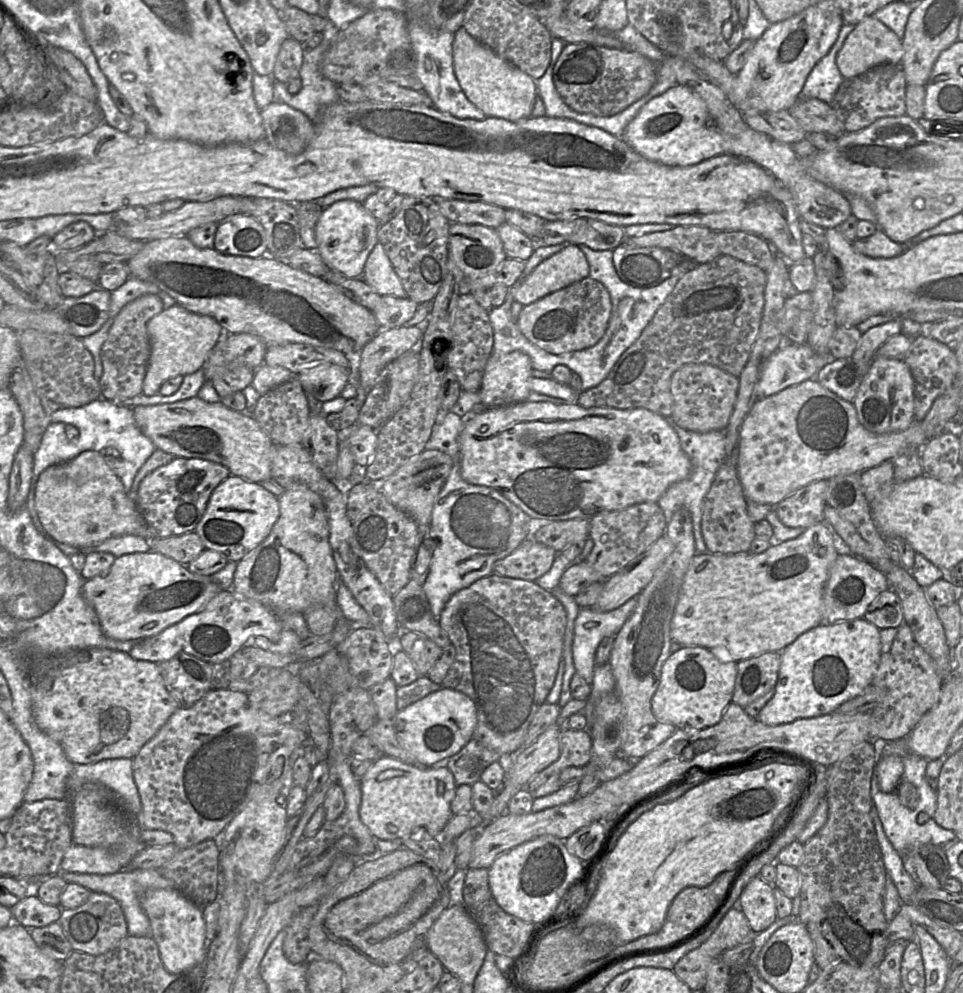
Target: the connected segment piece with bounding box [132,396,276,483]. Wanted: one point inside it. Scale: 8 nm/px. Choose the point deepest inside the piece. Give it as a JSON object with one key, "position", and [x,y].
{"position":[192,428]}

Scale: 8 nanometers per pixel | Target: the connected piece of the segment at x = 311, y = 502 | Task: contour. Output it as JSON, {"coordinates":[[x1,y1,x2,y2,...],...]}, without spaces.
{"coordinates":[[298,484,293,486,292,488,283,491,283,494,279,498,279,507,280,515,277,522,274,524,270,534,255,549,253,549,241,561,238,562,234,573,231,590,242,598,255,600,267,606,278,617,280,617,283,614,304,613,306,609,315,604,322,604,328,607,337,606,336,582,338,580,338,571,333,558,332,549,329,543,330,528,326,508,322,498,317,493,309,489,306,485]]}

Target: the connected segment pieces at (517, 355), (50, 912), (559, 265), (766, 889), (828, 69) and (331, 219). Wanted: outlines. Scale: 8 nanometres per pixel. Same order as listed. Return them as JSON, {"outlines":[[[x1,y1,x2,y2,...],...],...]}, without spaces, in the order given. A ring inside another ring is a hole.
{"outlines":[[[513,351,490,355,480,388,480,403,487,408,526,401,531,391,532,365,527,354]],[[29,893,10,909,15,923,25,928,45,927,58,922,62,910,59,905,44,903,35,893]],[[569,245,542,261,521,283,514,300,526,306,589,276,589,263,578,245]],[[760,875,753,877,745,886,739,903,755,933,762,932,778,918,774,886]],[[843,24,839,35,829,52,814,66,809,74,799,98,816,98,831,104,844,78,836,63,838,52,856,25]],[[340,200,324,208,315,230,317,250,325,263,347,278,359,278,364,273,366,261,378,241,381,223,362,203]]]}

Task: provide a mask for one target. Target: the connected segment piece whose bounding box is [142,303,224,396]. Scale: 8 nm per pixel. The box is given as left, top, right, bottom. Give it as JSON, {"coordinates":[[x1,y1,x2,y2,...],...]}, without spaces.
{"coordinates":[[174,303,152,317,147,324,151,353,143,381,142,394,158,393,161,385,175,376,185,376,202,368,224,330,212,317,190,312]]}

